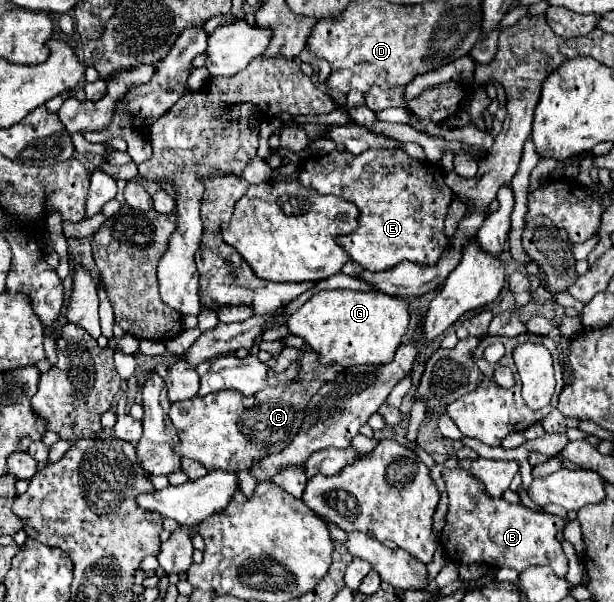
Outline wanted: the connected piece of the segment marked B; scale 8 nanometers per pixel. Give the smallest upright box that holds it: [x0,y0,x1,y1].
[439,470,567,576]

